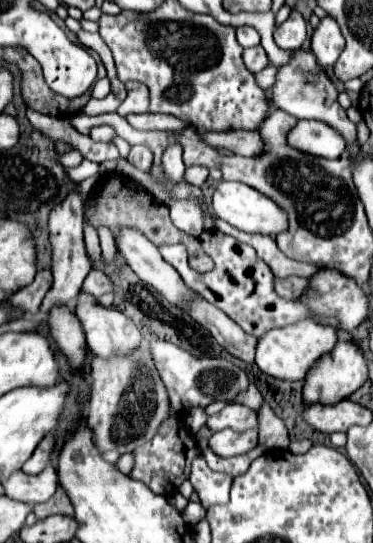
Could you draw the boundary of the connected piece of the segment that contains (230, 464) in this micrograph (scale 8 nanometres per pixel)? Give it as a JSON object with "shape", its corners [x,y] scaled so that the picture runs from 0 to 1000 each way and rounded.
{"shape":[[[555,820],[555,823],[544,827],[544,842],[550,842],[550,849],[555,849],[555,856],[560,856],[566,864],[598,867],[598,871],[614,871],[614,875],[635,878],[635,875],[657,871],[657,867],[668,864],[673,849],[689,845],[689,842],[694,842],[700,834],[710,834],[710,831],[716,831],[710,820],[689,820],[684,827],[673,827],[673,831],[657,834],[657,838],[635,838],[635,842],[582,842],[582,834],[560,831],[560,820]]]}

